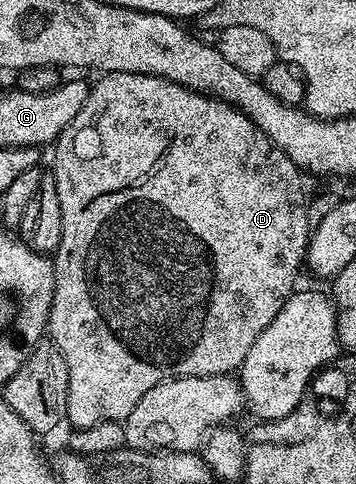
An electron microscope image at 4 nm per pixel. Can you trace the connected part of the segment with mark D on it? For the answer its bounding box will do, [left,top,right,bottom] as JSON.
[47,73,310,431]

